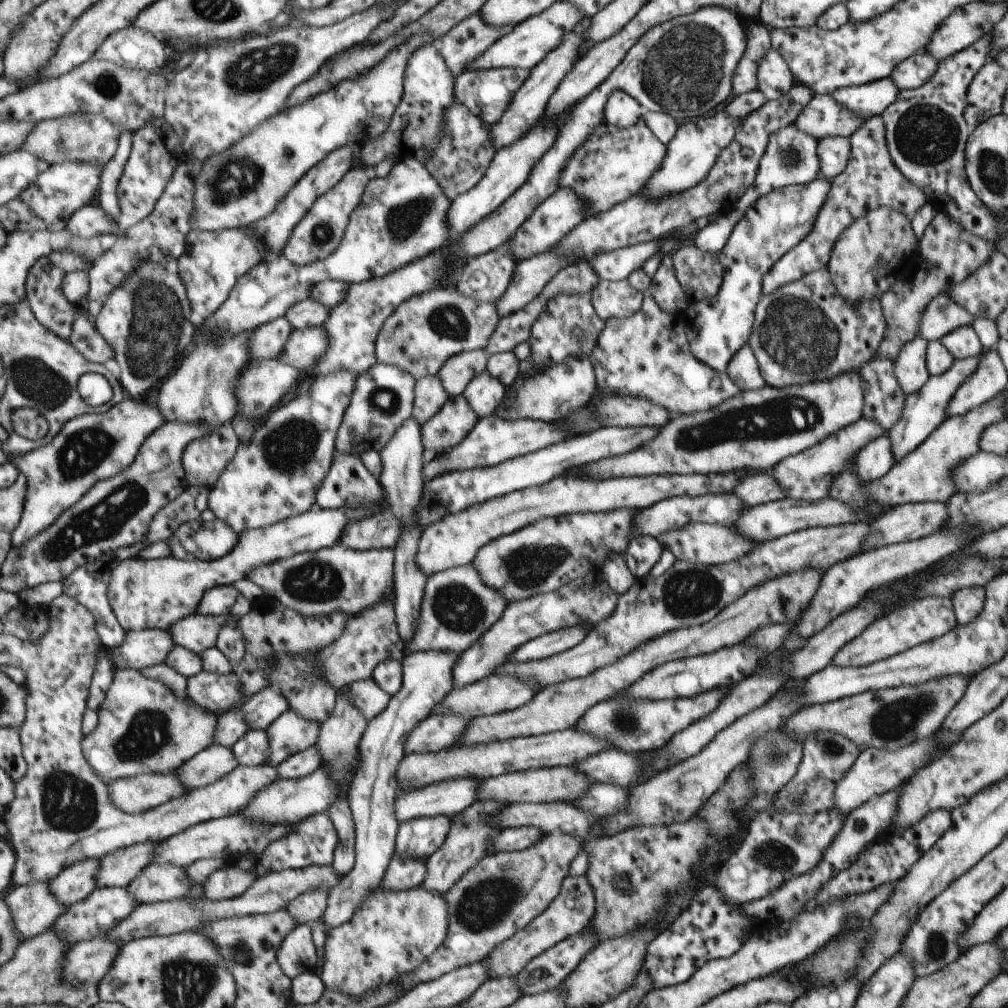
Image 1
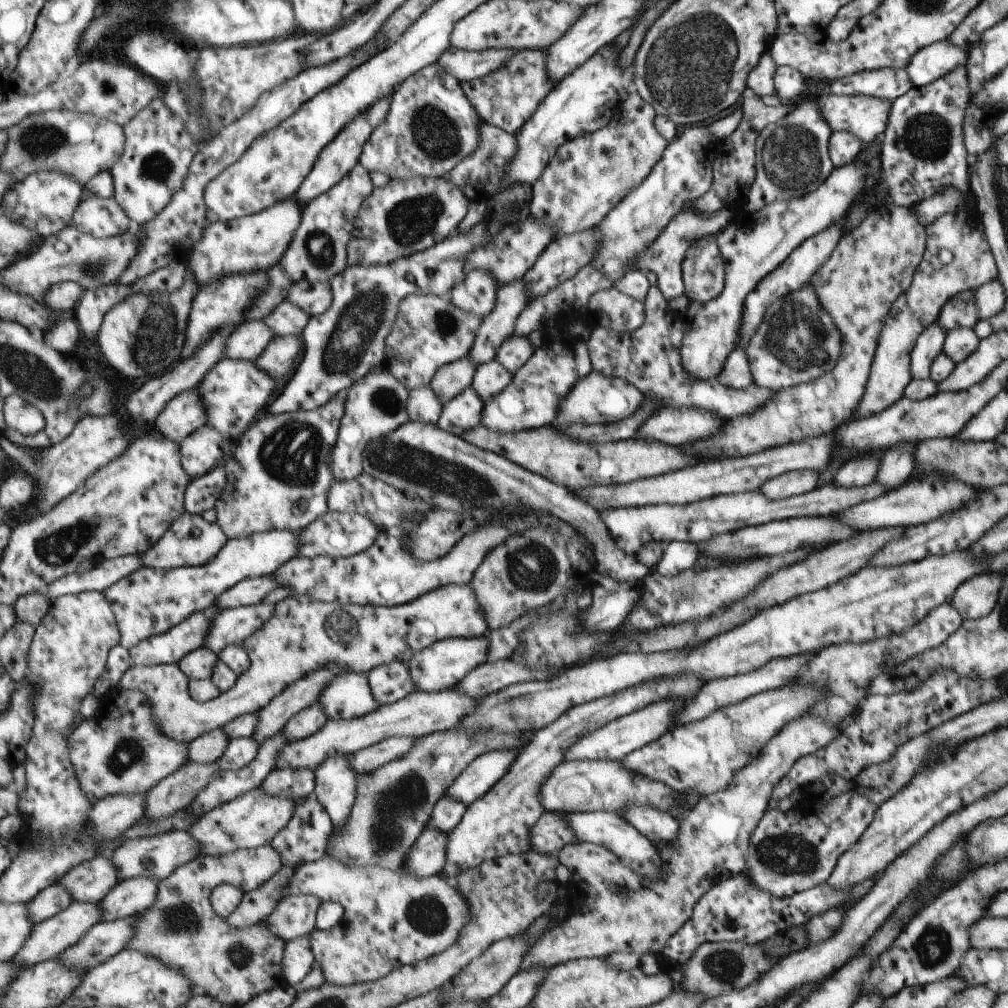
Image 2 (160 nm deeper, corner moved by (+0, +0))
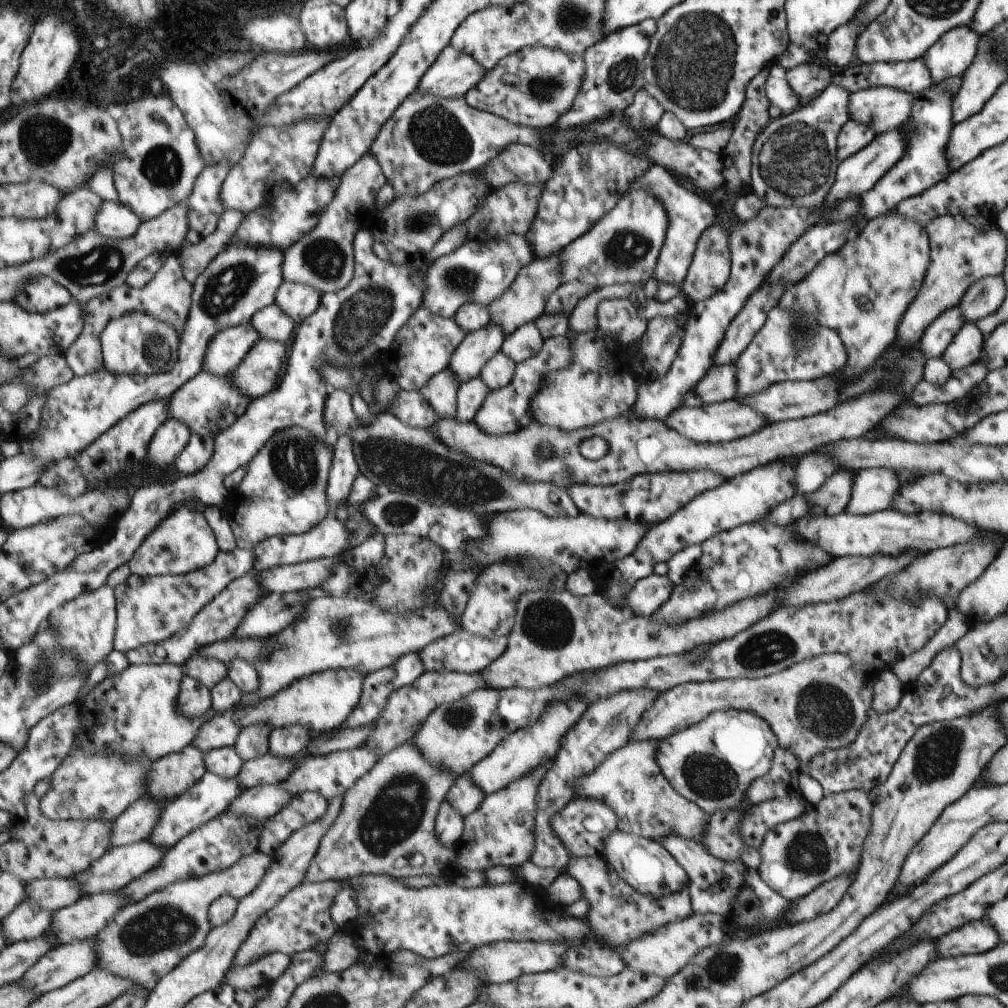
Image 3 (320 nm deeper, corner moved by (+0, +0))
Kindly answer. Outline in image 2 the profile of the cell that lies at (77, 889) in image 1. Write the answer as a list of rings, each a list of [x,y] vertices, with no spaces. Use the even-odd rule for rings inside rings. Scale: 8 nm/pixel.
[[[55,883],[28,903],[33,924],[53,919],[53,916],[64,912],[74,902],[73,892],[69,892],[69,888],[65,888],[63,884]]]

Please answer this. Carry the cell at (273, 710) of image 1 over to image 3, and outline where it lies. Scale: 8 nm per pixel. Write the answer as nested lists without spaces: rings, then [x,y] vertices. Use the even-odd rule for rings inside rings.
[[[227,711],[222,715],[215,715],[203,724],[196,739],[191,745],[195,745],[205,754],[213,749],[223,747],[233,747],[242,731],[235,724],[231,711]]]

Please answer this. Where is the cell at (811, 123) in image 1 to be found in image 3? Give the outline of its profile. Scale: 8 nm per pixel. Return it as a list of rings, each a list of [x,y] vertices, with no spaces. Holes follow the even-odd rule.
[[[877,85],[849,95],[848,115],[849,119],[866,124],[879,134],[907,122],[913,106],[911,93]]]

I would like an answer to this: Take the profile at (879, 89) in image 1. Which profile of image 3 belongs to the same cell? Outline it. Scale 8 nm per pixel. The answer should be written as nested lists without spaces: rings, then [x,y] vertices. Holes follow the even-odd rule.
[[[855,54],[840,70],[834,70],[831,85],[839,85],[850,94],[859,89],[888,86],[919,94],[933,84],[924,60],[862,63]]]

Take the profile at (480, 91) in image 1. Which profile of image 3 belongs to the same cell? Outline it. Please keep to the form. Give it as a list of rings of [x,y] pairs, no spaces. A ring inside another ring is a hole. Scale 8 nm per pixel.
[[[529,45],[517,53],[504,56],[493,68],[486,70],[483,78],[463,97],[474,109],[493,113],[516,125],[545,129],[569,110],[583,76],[584,60],[581,55]]]

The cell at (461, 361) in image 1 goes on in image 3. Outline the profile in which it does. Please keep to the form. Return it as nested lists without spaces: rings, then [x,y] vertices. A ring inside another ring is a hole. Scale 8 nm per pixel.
[[[447,370],[435,375],[420,391],[441,419],[453,419],[456,413],[456,392],[459,381]]]

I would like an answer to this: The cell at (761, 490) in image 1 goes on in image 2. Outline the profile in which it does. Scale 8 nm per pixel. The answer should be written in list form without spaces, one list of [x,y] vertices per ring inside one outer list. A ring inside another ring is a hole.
[[[795,470],[795,472],[781,474],[777,478],[771,478],[769,482],[765,482],[759,488],[759,492],[765,494],[767,498],[771,498],[771,500],[779,500],[779,498],[785,500],[789,496],[795,496],[795,494],[803,494],[803,492],[813,490],[817,486],[815,484],[817,478],[819,478],[819,474],[813,472],[813,470],[803,472],[803,476],[801,476],[799,470]]]

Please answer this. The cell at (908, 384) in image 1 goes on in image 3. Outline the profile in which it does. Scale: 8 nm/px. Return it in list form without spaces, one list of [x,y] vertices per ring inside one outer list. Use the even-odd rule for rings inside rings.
[[[957,306],[944,310],[933,319],[919,340],[924,359],[939,357],[964,322],[964,316]]]

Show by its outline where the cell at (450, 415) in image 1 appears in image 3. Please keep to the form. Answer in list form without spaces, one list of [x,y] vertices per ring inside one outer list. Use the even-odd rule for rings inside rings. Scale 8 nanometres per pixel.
[[[478,376],[459,384],[456,392],[456,413],[453,419],[459,422],[472,422],[488,392],[488,386]]]

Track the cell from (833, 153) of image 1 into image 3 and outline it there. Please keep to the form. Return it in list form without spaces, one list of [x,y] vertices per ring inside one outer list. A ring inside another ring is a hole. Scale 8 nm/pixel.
[[[847,119],[836,138],[836,157],[839,162],[869,144],[875,135],[874,130],[866,124]]]

